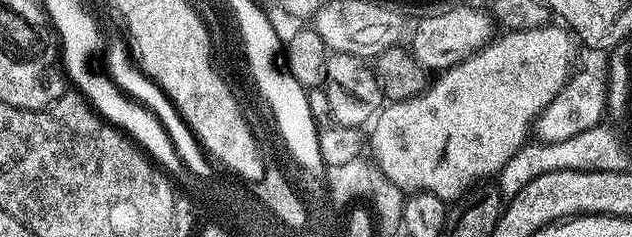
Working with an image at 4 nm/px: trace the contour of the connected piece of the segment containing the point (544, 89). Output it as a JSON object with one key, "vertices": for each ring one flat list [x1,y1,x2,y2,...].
{"vertices":[[556,25,502,33,502,38,494,37,467,60,440,71,414,98,389,102,372,123,376,169,404,192,426,190,446,200,460,199,480,183,480,178,500,174,507,160,526,145,525,137,531,134,538,115,564,88,574,69,574,35,564,25]]}

